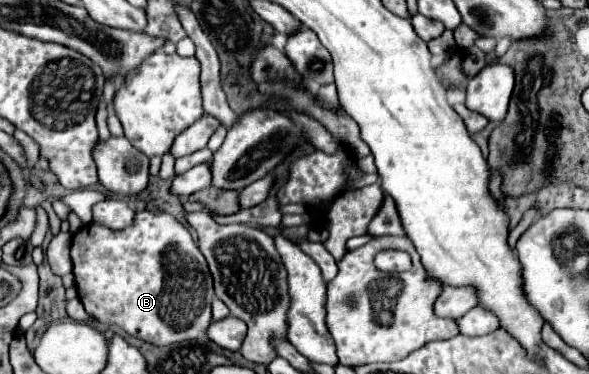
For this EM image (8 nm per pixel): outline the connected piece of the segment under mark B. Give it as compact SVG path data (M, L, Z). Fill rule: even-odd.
M137 211L133 227L127 227L123 231L111 231L107 227L89 223L73 235L71 259L77 293L85 311L101 323L121 327L131 337L163 347L181 341L193 341L201 333L205 333L211 323L213 279L207 269L205 257L201 255L189 229L169 213ZM167 255L175 255L173 271L165 267Z

